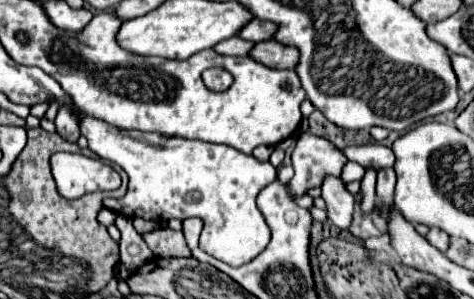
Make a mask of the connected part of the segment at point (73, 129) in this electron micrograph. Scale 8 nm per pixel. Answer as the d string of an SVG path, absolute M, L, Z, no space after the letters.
M61 105L59 111L57 111L57 117L55 117L55 125L57 125L57 133L67 139L67 141L77 141L81 131L79 131L79 117L77 113L73 111L73 105Z

